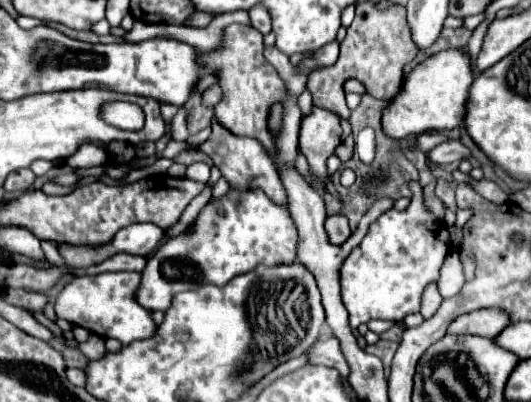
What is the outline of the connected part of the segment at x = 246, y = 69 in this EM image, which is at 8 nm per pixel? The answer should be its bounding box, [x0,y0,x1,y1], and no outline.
[200,23,284,153]

